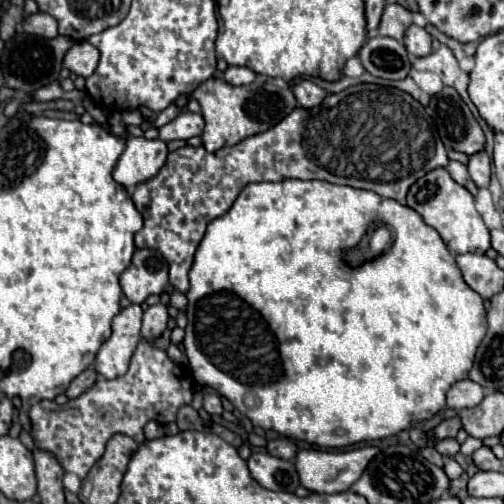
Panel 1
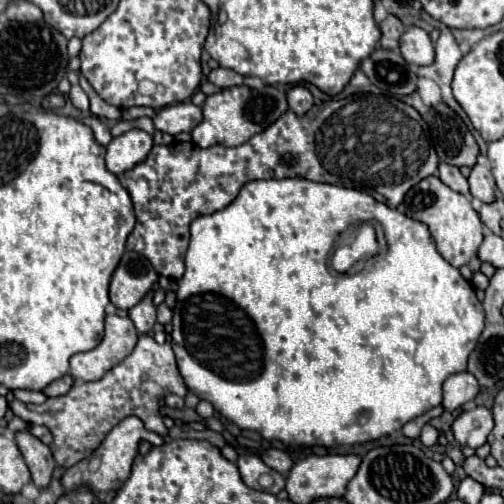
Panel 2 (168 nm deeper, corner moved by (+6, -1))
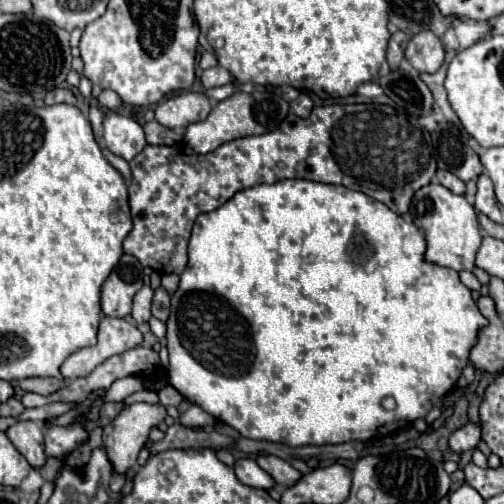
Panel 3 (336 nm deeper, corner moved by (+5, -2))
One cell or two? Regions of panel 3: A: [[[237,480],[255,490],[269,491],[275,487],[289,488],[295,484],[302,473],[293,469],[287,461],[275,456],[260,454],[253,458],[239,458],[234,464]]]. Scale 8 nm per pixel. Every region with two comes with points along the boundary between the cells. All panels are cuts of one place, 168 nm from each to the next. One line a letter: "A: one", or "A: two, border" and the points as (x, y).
A: two, border (256, 460), (275, 481), (277, 486)

